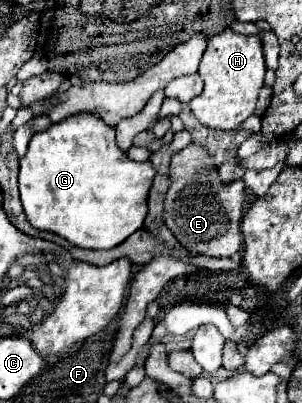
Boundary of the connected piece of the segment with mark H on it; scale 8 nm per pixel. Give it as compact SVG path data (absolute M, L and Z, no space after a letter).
M223 30L211 36L205 56L199 64L199 74L205 88L199 96L189 102L191 114L207 128L213 130L235 130L255 110L259 88L265 78L265 60L259 36L243 36L233 30Z

